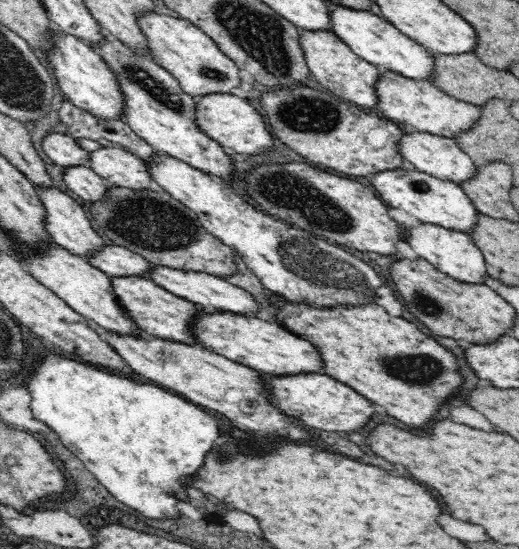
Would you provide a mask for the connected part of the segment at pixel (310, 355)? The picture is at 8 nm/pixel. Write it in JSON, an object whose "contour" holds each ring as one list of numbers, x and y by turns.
{"contour":[[199,311,190,324,196,342,208,350,263,374,279,376,297,373,323,373,319,351,278,323,225,311]]}

